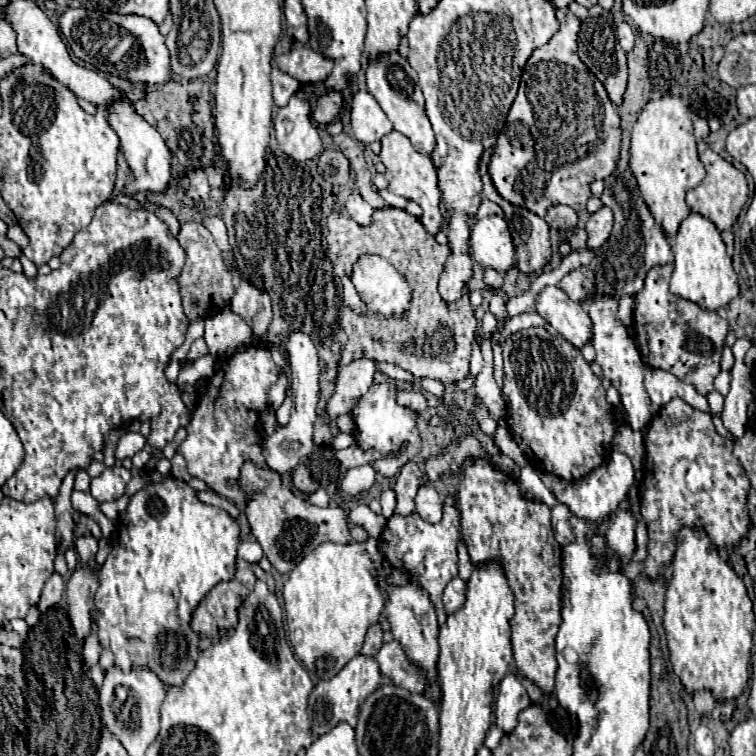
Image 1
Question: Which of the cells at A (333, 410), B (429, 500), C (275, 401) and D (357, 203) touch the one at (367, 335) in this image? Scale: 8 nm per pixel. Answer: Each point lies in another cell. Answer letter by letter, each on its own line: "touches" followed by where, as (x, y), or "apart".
A: touches (358, 358)
B: apart
C: apart
D: touches (358, 223)

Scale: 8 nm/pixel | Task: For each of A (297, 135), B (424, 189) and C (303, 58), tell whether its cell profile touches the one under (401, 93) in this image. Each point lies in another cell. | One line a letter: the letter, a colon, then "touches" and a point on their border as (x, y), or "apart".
A: apart
B: touches (410, 142)
C: apart

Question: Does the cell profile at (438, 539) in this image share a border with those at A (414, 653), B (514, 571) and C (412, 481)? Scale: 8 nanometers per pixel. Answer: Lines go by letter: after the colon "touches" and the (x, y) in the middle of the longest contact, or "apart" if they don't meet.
A: touches (429, 598)
B: touches (460, 518)
C: touches (404, 515)

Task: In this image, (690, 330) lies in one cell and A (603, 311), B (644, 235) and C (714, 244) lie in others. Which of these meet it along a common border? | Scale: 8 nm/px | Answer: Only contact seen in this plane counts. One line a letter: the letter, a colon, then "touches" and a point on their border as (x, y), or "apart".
A: touches (638, 350)
B: touches (647, 275)
C: touches (682, 297)

